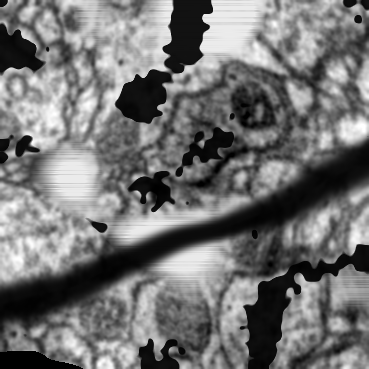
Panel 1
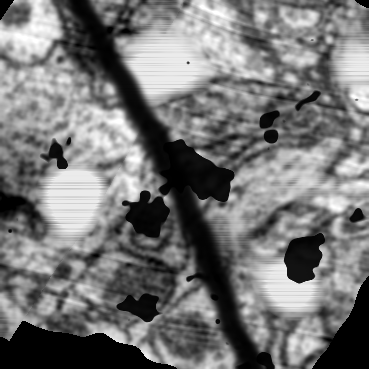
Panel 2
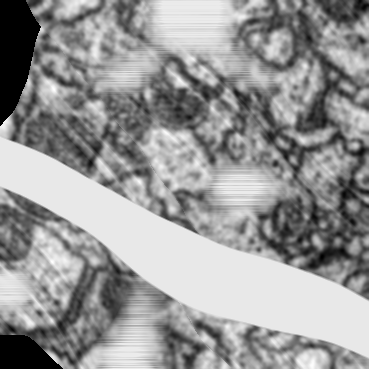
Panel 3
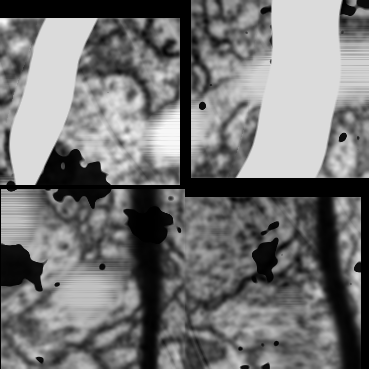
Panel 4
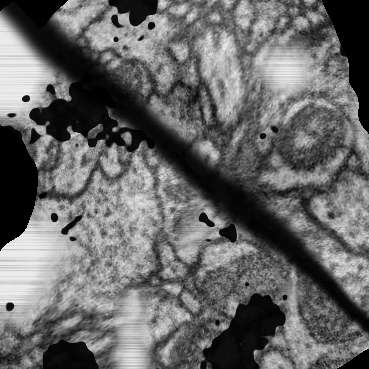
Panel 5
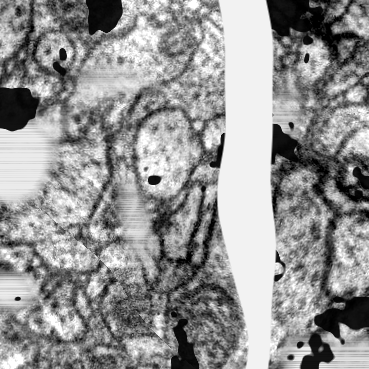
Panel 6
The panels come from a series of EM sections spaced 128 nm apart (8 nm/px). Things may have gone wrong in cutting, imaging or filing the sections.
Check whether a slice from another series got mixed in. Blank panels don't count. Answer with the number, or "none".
none

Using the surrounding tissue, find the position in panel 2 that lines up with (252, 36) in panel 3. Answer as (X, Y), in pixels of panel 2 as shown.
(103, 83)

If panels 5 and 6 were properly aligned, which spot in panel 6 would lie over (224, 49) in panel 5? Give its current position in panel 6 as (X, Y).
(321, 74)

